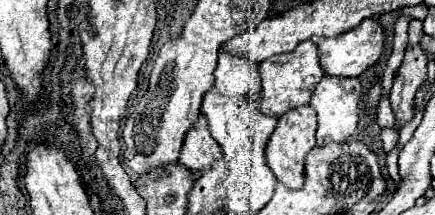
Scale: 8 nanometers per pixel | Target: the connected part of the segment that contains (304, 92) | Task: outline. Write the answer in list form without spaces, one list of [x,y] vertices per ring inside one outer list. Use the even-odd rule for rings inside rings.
[[[302,41],[300,47],[296,47],[290,53],[274,55],[260,63],[260,75],[262,75],[262,111],[280,117],[288,109],[296,105],[304,105],[312,97],[312,89],[316,83],[324,77],[324,69],[320,65],[320,51],[312,41]]]

